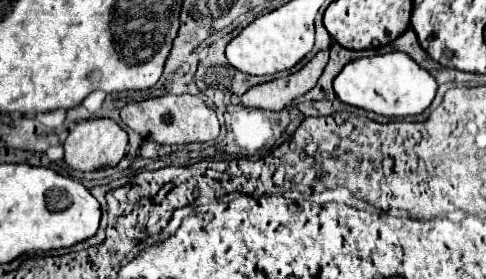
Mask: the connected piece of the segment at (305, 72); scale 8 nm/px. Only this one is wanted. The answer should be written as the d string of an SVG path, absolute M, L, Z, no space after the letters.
M323 49L303 69L299 69L287 77L279 77L279 79L251 87L243 95L241 103L245 107L281 111L283 107L291 105L293 99L305 95L309 89L313 89L317 85L327 61L329 61L329 49Z

